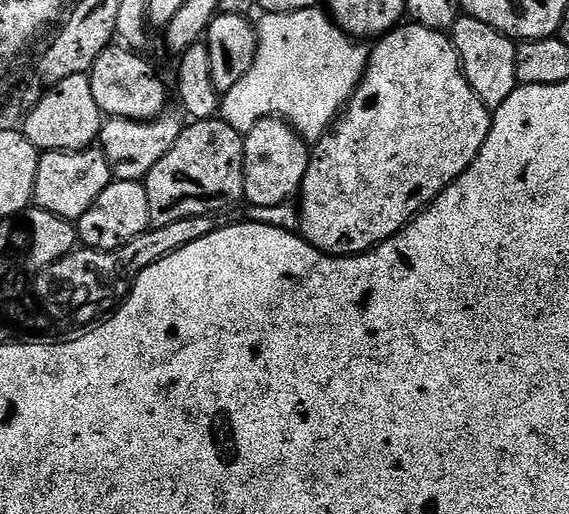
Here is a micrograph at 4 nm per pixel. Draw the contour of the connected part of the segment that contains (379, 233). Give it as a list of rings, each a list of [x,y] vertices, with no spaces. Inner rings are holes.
[[[407,22],[378,37],[376,44],[379,45],[375,49],[373,47],[370,49],[363,81],[355,89],[351,101],[337,121],[337,130],[325,133],[314,145],[313,151],[310,153],[308,172],[303,178],[303,186],[297,195],[297,202],[299,202],[299,204],[297,203],[298,231],[303,239],[308,240],[314,248],[327,253],[328,256],[355,256],[358,252],[367,252],[376,244],[397,234],[413,217],[418,216],[427,205],[433,203],[475,161],[491,129],[492,113],[487,105],[481,102],[479,95],[469,86],[467,76],[463,72],[463,65],[459,62],[457,50],[446,31]]]

